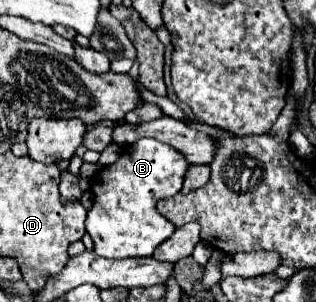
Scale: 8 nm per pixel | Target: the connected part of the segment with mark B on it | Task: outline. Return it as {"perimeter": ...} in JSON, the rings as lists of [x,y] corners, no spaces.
{"perimeter":[[[143,138],[123,148],[117,162],[105,166],[91,178],[93,208],[87,212],[85,228],[93,240],[93,248],[105,258],[147,258],[165,242],[175,226],[157,212],[161,198],[175,196],[181,186],[189,164],[175,148],[159,144],[159,140]]]}

